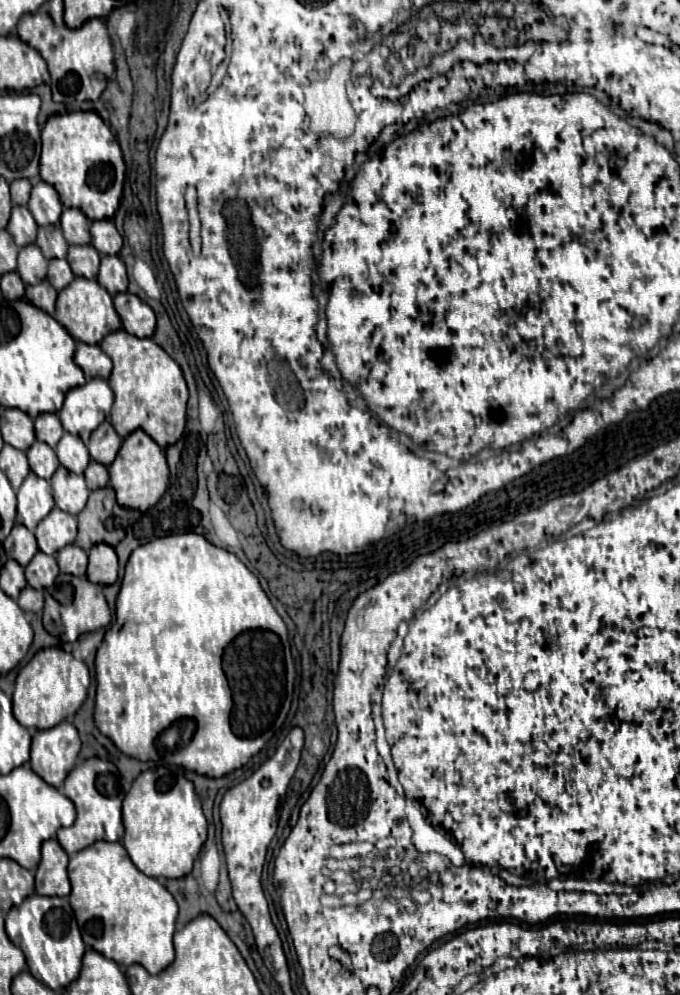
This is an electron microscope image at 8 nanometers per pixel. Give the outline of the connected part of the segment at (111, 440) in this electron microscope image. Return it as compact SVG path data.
M104 420L92 432L90 442L88 442L88 452L96 462L100 462L104 466L110 466L112 460L116 458L116 452L120 450L120 444L122 444L122 438L116 434L112 424L108 420Z

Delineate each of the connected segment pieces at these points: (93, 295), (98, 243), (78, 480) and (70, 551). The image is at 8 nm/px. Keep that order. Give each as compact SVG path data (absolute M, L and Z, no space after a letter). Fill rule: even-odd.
M74 278L60 294L56 302L56 316L54 316L70 334L74 340L86 342L86 344L100 344L100 340L122 326L120 316L114 310L112 296L100 288L96 280L88 278Z
M96 220L90 228L92 246L100 254L118 254L122 248L122 236L118 234L112 220Z
M60 466L54 472L50 482L52 482L54 502L60 510L64 510L68 514L78 514L86 506L90 490L86 488L84 476L68 472L64 466Z
M74 544L64 546L64 548L58 552L56 560L58 560L60 572L68 572L68 574L72 574L72 576L86 576L88 554L86 554L82 548L78 548L78 546L74 546Z

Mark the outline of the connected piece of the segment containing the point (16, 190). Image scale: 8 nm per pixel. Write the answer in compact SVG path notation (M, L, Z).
M26 178L20 180L12 180L10 182L10 194L12 194L12 204L28 204L32 192L32 184Z

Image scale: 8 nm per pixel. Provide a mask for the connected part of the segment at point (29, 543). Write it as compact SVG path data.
M16 524L10 536L4 540L4 550L8 558L16 560L20 566L26 566L32 560L32 556L38 552L38 544L34 534L28 528L24 528L22 524Z

